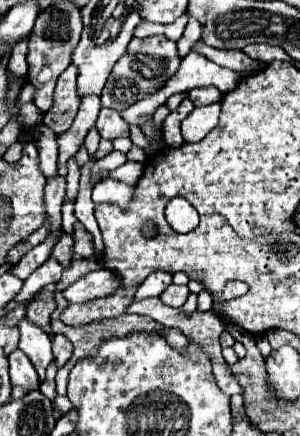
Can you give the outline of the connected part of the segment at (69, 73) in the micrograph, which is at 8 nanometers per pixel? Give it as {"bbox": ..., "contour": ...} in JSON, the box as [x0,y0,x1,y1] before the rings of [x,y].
{"bbox":[42,65,80,135],"contour":[[[70,65],[58,77],[58,83],[54,89],[54,105],[50,107],[50,111],[44,113],[42,123],[48,125],[56,135],[64,133],[72,125],[74,115],[78,113],[80,95],[76,89],[76,79],[78,79],[78,69]]]}

